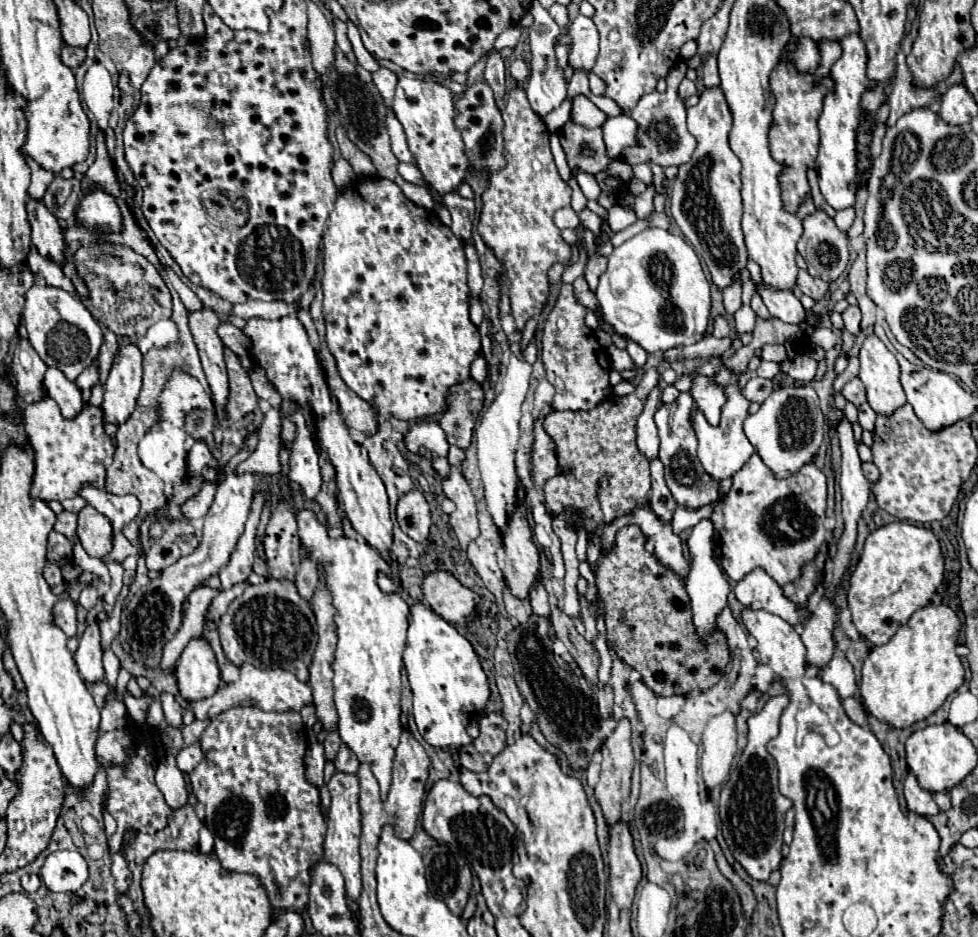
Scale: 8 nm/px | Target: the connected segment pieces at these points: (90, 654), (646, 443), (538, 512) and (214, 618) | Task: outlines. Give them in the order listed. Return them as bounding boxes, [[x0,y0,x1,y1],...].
[[73,622,103,682],[635,388,659,460],[531,502,553,534],[205,580,249,622]]

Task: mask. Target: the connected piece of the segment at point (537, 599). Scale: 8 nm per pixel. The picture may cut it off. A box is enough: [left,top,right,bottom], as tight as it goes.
[529,584,549,618]

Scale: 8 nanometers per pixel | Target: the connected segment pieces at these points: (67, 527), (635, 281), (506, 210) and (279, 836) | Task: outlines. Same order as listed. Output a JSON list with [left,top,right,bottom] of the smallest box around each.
[[55,510,77,544],[597,228,711,352],[479,88,572,332],[189,706,327,918]]

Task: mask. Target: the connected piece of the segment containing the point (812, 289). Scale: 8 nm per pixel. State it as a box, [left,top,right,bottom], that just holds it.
[797,270,829,302]

